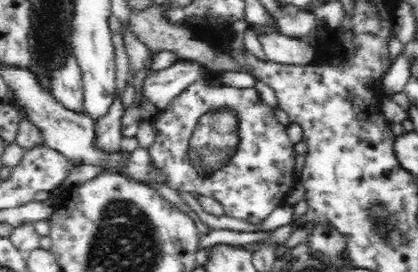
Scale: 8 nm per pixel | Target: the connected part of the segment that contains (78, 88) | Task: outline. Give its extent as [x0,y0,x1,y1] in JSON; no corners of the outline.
[47,58,85,113]

